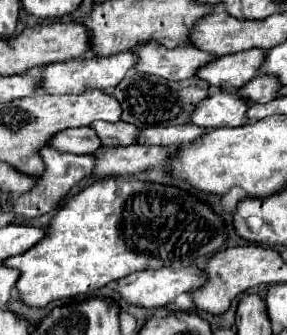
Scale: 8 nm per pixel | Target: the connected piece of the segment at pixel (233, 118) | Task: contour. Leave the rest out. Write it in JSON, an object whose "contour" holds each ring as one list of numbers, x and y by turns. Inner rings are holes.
{"contour":[[211,91,207,99,199,101,195,113,191,113,191,123,205,129,237,127,247,123,245,111,247,111,247,101,243,101,237,93]]}

